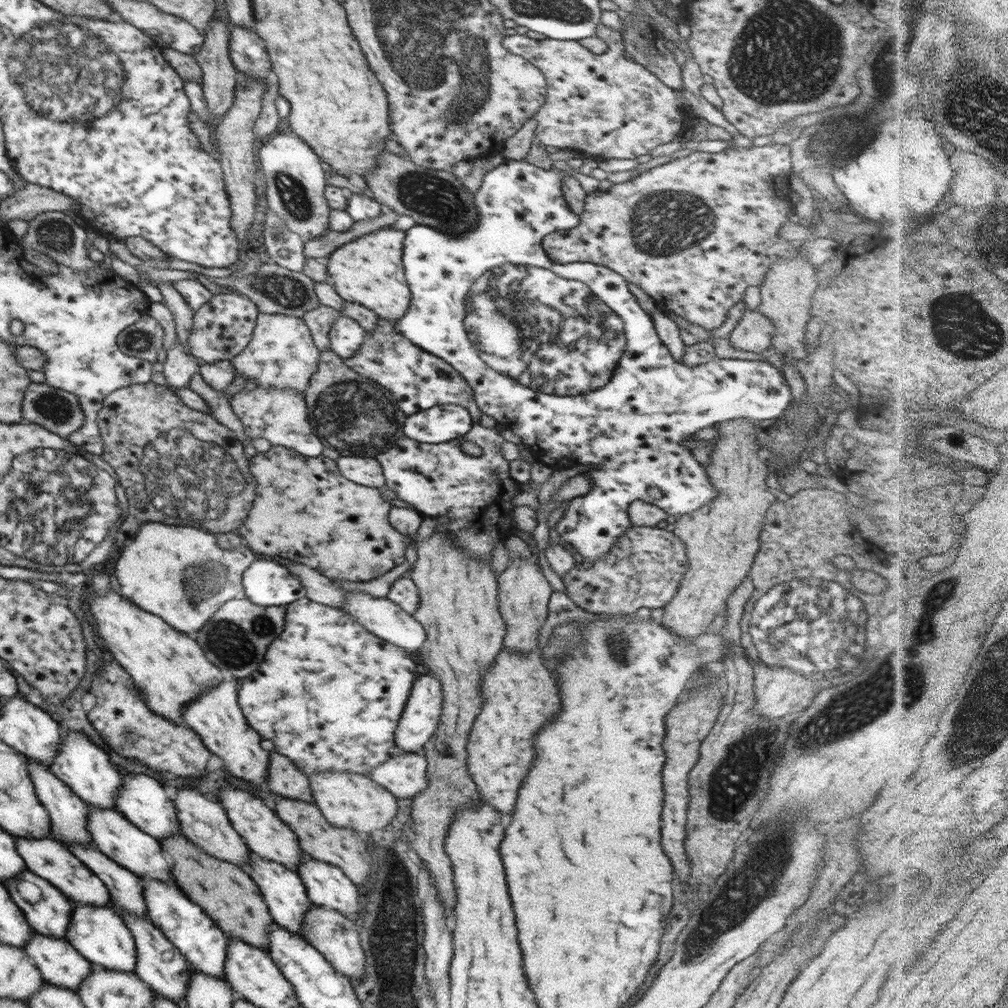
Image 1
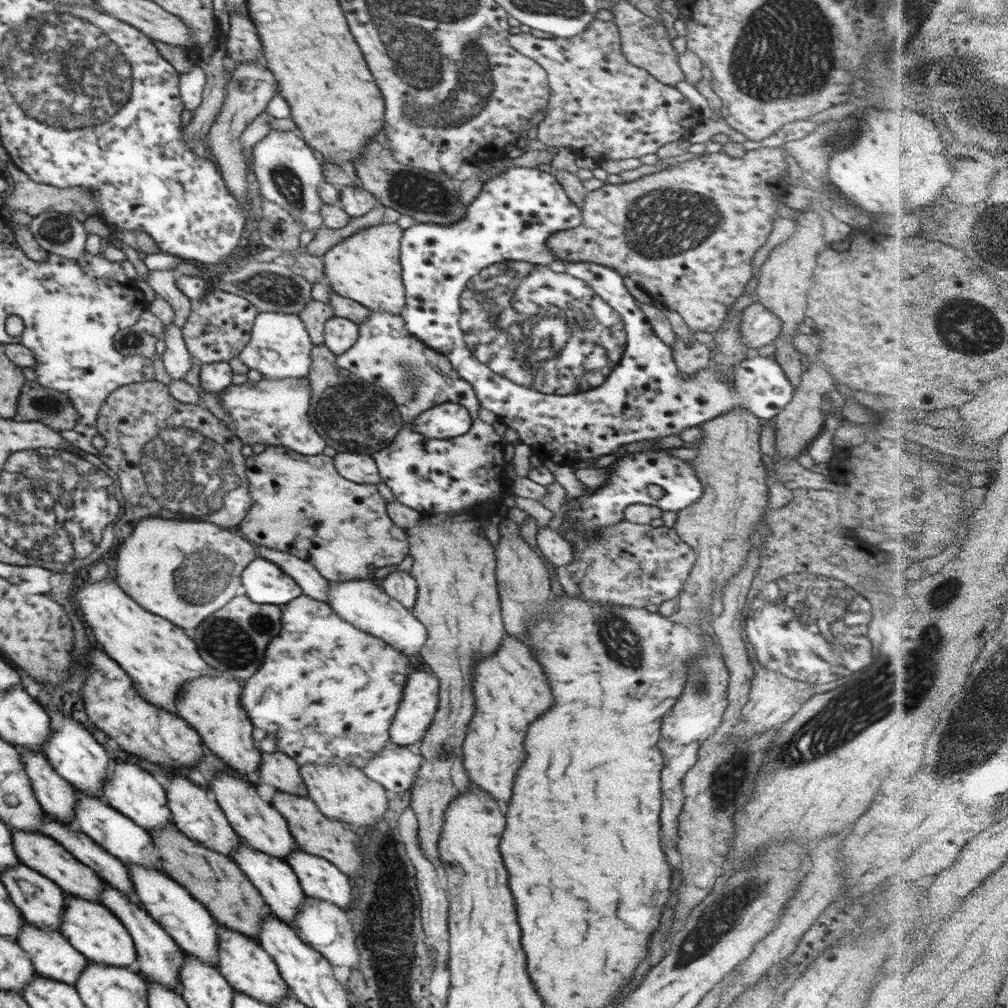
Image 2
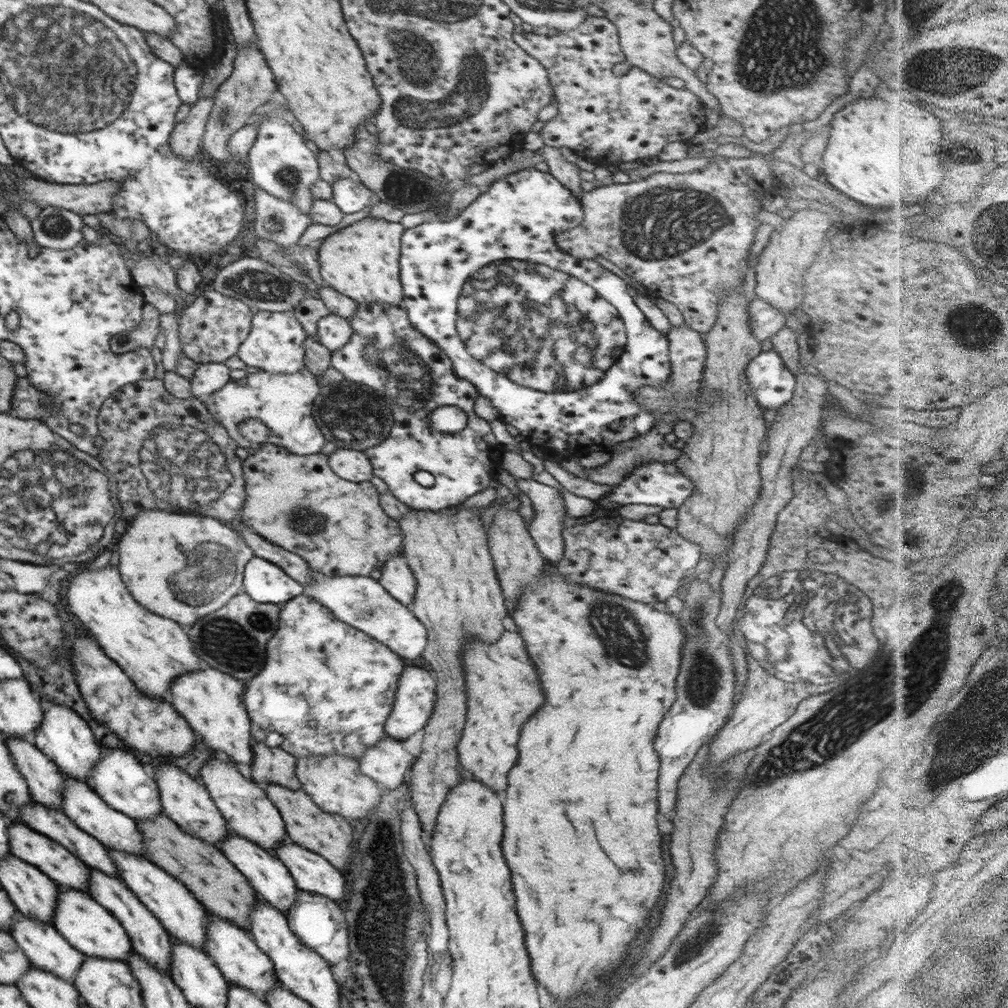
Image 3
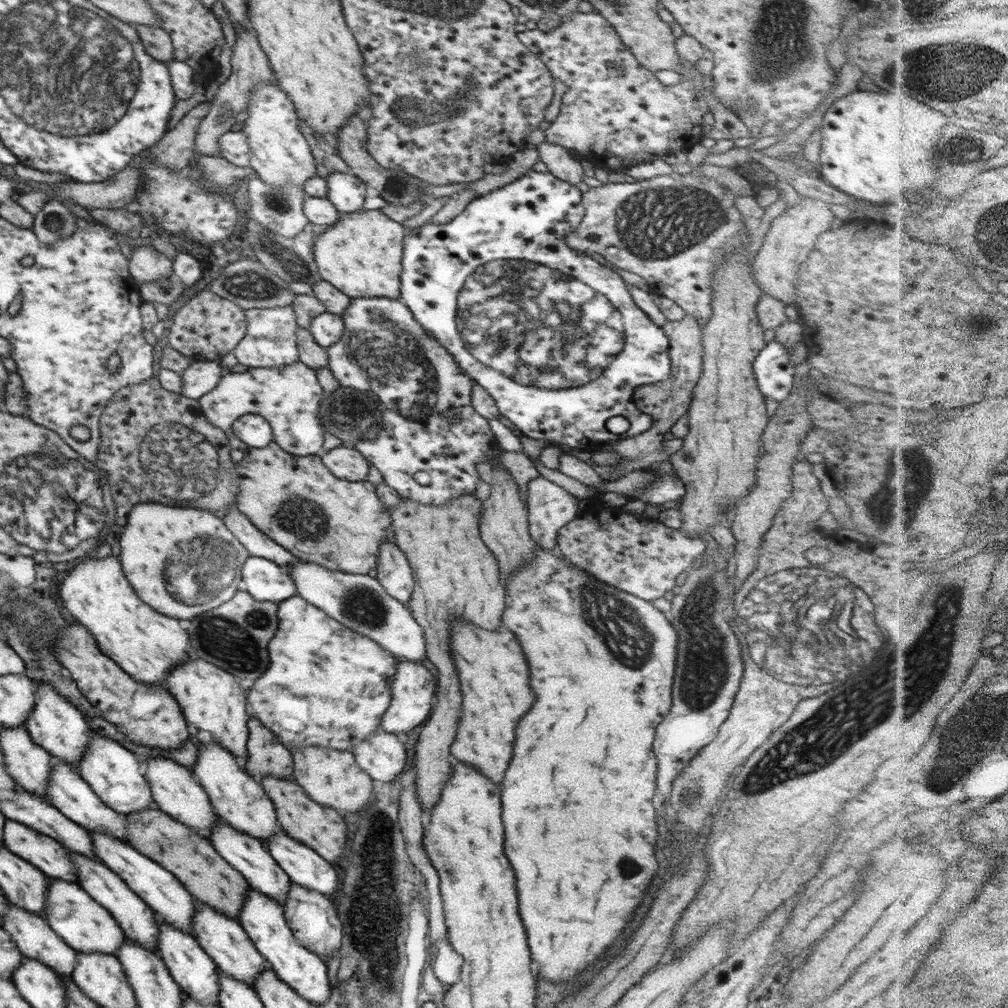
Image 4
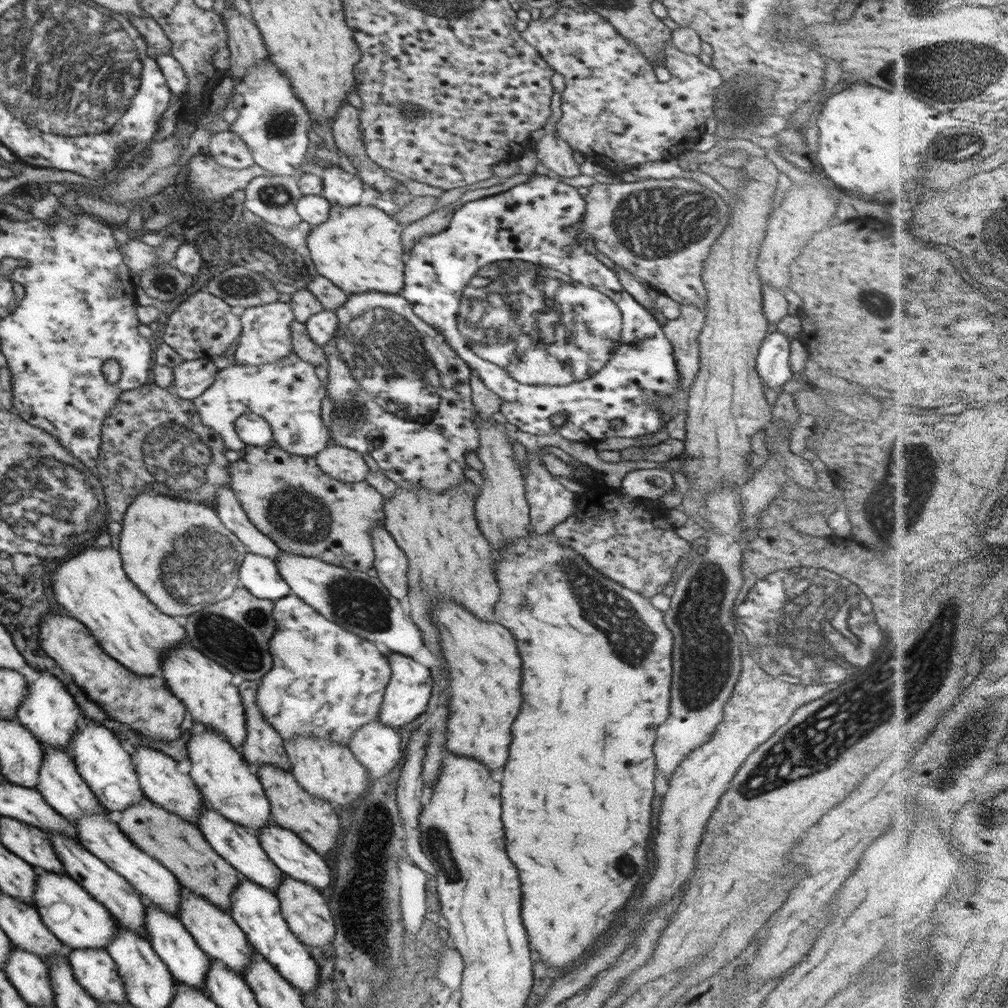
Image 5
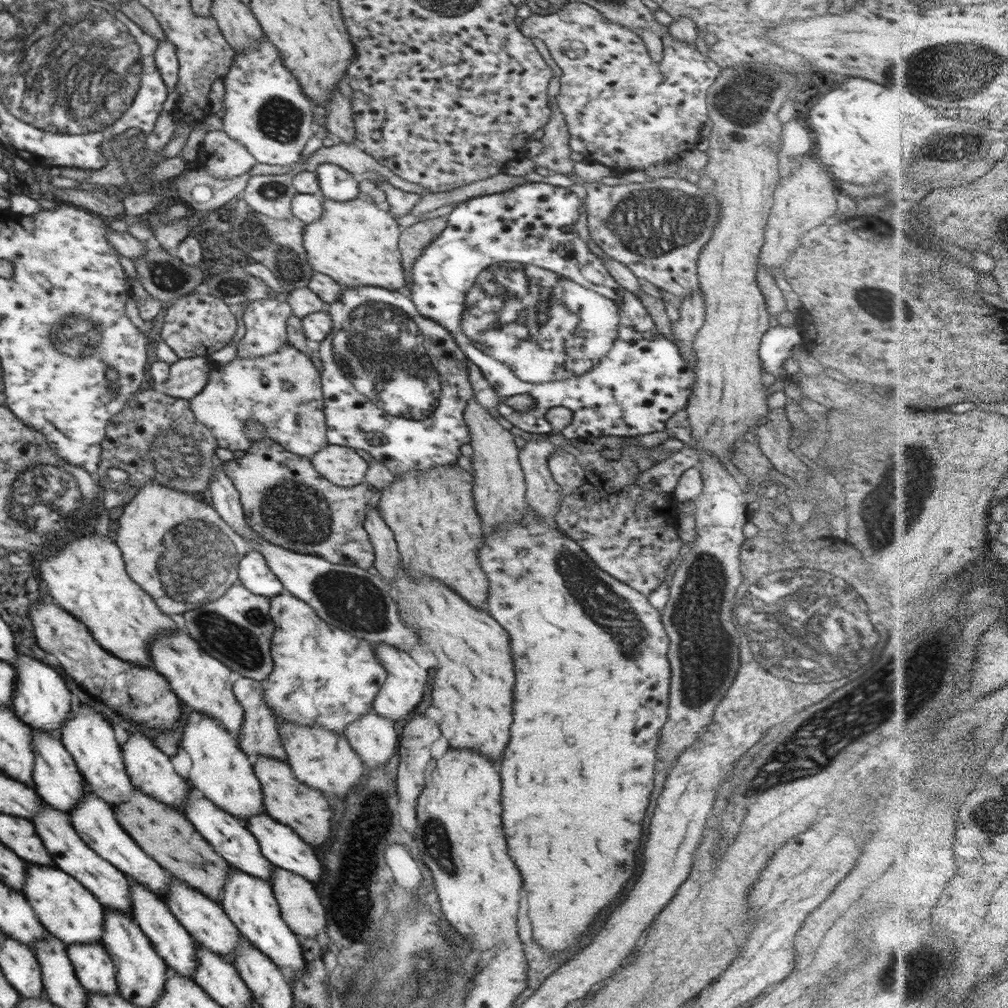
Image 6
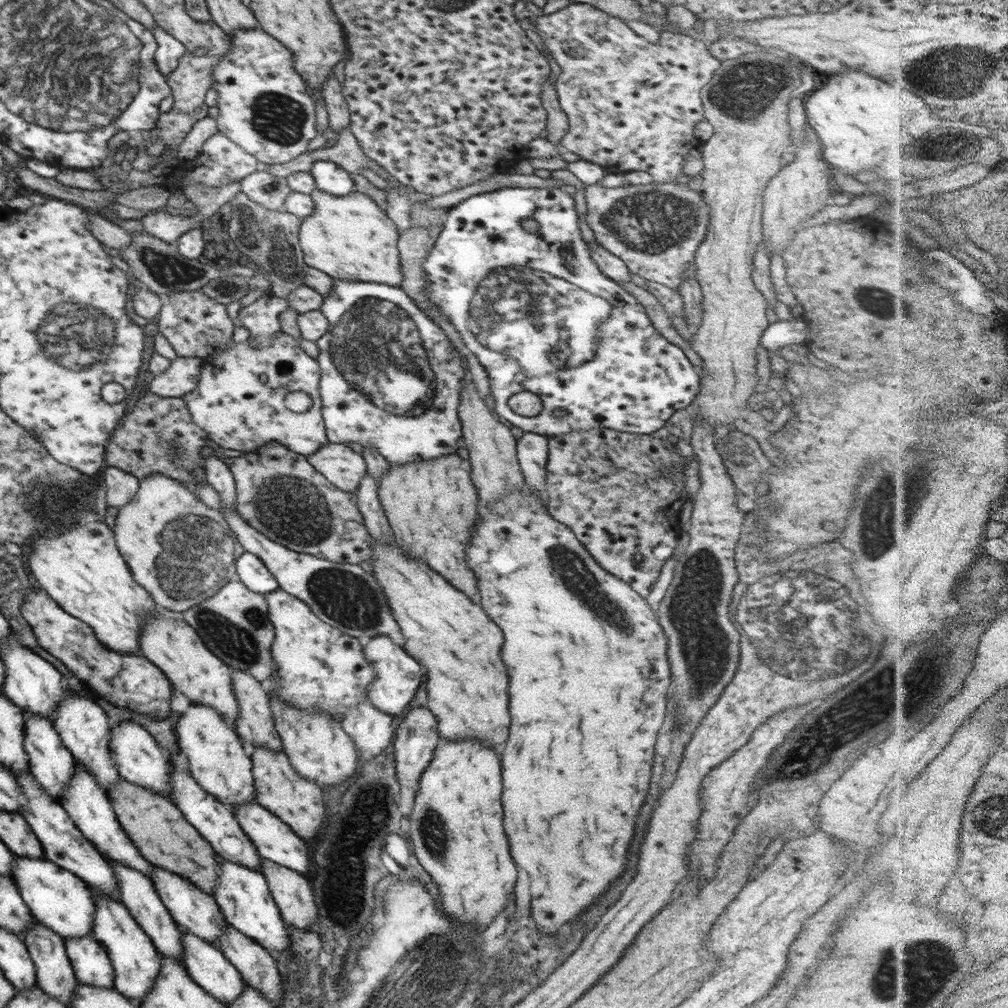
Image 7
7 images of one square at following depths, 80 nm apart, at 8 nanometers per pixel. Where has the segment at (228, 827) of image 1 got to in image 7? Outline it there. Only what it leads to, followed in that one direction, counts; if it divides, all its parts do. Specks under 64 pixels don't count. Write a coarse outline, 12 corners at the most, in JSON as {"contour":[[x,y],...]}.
{"contour":[[140,723],[112,726],[122,779],[171,798],[168,752]]}

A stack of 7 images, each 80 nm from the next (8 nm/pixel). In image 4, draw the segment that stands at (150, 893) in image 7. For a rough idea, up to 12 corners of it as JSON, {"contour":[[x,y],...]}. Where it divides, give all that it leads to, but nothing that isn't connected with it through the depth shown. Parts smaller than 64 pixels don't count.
{"contour":[[158,919],[158,950],[184,996],[220,1004],[218,968]]}

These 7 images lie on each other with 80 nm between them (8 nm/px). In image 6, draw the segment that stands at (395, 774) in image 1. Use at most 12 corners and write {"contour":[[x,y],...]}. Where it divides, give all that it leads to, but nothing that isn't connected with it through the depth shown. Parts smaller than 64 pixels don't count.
{"contour":[[370,709],[343,734],[376,769],[397,754],[394,723]]}

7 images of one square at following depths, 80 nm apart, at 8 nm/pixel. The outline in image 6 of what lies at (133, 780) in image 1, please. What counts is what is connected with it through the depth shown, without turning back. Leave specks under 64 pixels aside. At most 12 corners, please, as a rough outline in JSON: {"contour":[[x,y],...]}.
{"contour":[[78,704],[59,738],[84,782],[112,807],[136,788],[115,730]]}

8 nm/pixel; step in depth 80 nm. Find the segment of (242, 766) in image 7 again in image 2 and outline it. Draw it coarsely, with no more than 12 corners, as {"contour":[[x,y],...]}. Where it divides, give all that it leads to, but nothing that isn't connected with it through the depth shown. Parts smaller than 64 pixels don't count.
{"contour":[[228,772],[209,782],[230,826],[286,860],[297,842],[255,786]]}

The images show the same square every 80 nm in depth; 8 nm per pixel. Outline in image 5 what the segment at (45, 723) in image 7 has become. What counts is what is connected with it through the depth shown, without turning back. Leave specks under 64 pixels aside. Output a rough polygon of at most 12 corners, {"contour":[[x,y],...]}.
{"contour":[[42,744],[37,791],[66,819],[106,809],[71,755]]}

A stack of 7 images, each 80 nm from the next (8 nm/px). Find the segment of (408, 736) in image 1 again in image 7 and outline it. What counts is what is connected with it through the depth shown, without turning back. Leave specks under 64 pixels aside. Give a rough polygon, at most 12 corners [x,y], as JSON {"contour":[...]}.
{"contour":[[386,635],[362,647],[375,677],[367,698],[408,710],[424,668]]}

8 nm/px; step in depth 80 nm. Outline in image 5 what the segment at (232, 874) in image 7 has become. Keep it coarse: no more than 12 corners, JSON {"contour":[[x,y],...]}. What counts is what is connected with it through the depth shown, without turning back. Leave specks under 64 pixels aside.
{"contour":[[240,876],[228,912],[254,950],[301,994],[320,966],[278,897]]}

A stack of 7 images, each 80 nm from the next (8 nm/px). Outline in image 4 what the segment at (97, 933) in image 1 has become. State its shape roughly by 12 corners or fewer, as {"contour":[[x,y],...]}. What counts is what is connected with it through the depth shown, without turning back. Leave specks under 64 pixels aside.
{"contour":[[50,880],[43,919],[75,951],[126,939],[78,883]]}

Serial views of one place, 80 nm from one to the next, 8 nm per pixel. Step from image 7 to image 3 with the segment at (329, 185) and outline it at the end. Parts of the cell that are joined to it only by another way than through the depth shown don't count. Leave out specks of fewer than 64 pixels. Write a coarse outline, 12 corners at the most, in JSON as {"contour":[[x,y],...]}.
{"contour":[[347,178],[332,184],[333,203],[354,214],[370,204],[372,191]]}

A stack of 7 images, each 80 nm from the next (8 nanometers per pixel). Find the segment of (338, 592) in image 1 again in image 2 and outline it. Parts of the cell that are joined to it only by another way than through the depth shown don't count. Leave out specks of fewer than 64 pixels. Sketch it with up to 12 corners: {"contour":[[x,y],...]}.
{"contour":[[257,546],[304,595],[327,602],[330,581],[312,564],[280,550]]}

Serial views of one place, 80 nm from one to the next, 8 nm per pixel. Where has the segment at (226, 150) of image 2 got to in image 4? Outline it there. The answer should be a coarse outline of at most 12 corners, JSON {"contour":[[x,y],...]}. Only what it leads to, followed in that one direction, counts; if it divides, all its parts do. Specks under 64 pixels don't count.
{"contour":[[255,31],[237,32],[232,74],[196,131],[196,153],[218,156],[258,84],[274,74]]}

